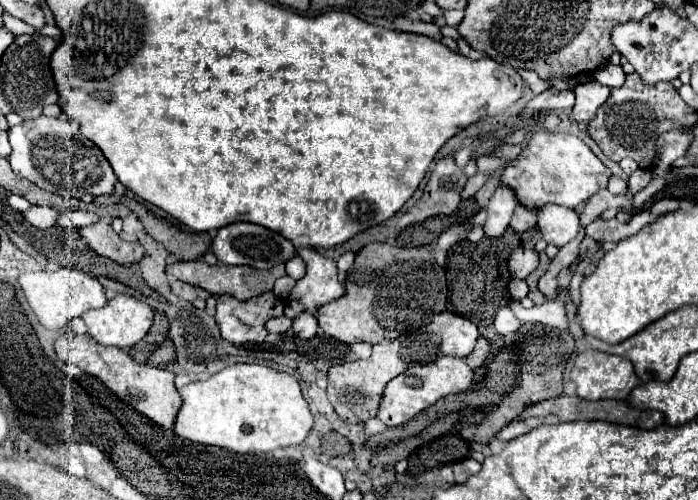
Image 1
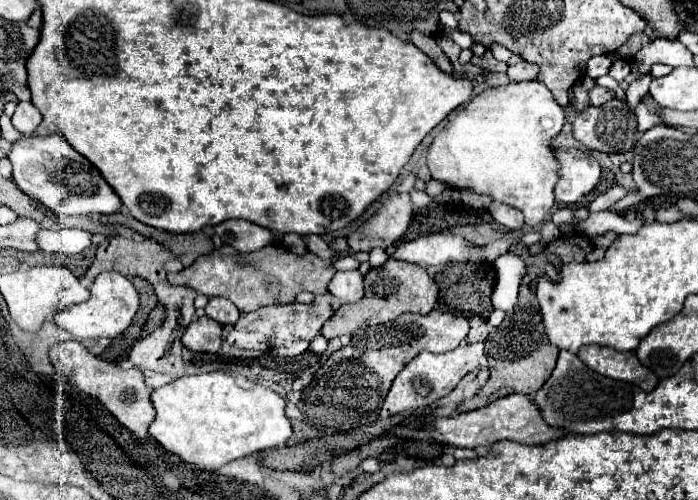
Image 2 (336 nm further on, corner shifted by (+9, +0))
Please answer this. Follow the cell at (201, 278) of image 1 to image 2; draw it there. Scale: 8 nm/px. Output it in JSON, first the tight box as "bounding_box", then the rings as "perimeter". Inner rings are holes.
{"bounding_box":[167,245,335,313],"perimeter":[[[267,245],[249,255],[237,253],[231,247],[221,247],[217,251],[201,255],[191,267],[185,267],[179,273],[169,273],[167,279],[173,285],[193,287],[207,297],[225,297],[233,301],[239,311],[249,313],[265,305],[293,303],[295,295],[301,291],[325,295],[329,277],[333,277],[335,273],[333,269],[329,269],[329,265],[331,261],[323,261],[313,253],[297,257],[283,245]]]}

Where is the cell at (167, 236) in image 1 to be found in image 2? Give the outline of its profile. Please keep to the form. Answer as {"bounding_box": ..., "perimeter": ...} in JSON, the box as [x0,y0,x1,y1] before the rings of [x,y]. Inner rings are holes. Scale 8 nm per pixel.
{"bounding_box":[101,213,213,267],"perimeter":[[[113,213],[113,215],[101,217],[101,219],[103,219],[103,223],[127,225],[133,231],[137,231],[137,233],[149,237],[149,239],[155,239],[157,243],[167,247],[185,267],[189,267],[199,255],[205,255],[205,253],[213,251],[213,241],[203,231],[175,235],[175,233],[169,233],[169,231],[161,231],[161,229],[153,229],[149,225],[143,225],[141,221],[133,219],[131,215],[123,215],[123,213]]]}

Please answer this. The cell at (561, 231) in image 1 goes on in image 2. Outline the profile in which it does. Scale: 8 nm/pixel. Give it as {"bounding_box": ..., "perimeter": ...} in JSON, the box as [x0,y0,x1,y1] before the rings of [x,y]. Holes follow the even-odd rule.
{"bounding_box":[427,81,563,227],"perimeter":[[[539,81],[489,87],[475,95],[435,135],[427,165],[433,179],[455,189],[491,195],[519,209],[525,215],[527,227],[541,227],[555,203],[553,187],[557,183],[557,161],[551,153],[551,139],[561,131],[563,119],[563,109]]]}

